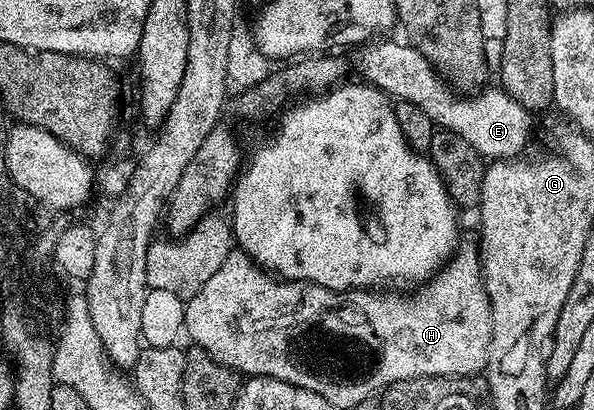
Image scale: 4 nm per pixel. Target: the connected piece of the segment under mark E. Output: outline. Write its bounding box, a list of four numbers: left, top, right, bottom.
[358,39,531,160]

